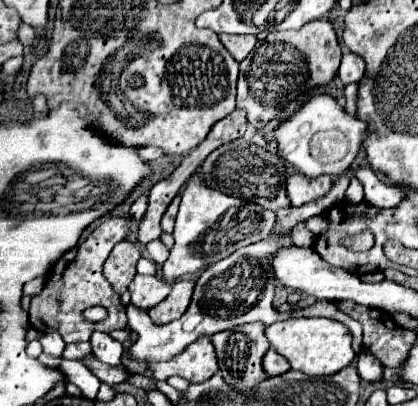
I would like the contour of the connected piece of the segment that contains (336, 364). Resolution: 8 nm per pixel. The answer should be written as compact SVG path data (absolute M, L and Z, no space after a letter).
M288 319L278 321L270 327L266 327L266 337L270 345L288 359L292 369L302 371L306 375L332 375L342 371L346 365L352 363L354 351L350 347L352 335L346 325L332 321L332 319Z

